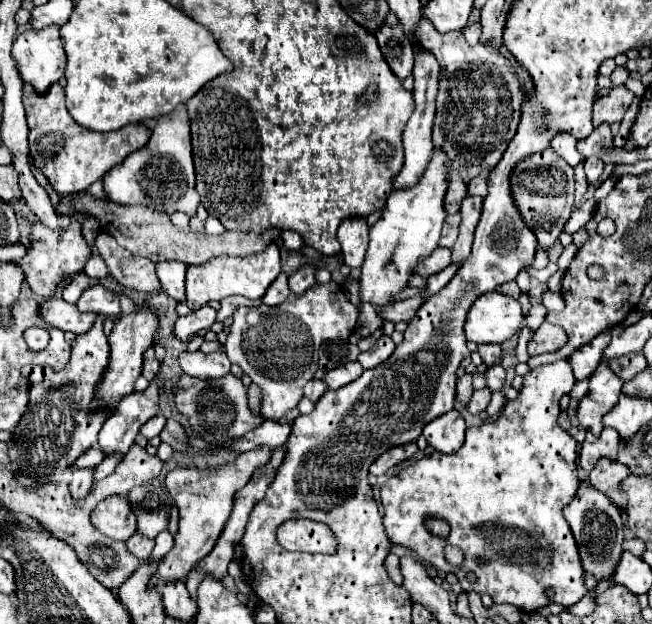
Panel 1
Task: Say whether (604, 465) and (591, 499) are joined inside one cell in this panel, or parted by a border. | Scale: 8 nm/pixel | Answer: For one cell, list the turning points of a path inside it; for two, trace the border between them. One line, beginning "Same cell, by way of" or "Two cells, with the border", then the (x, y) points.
Two cells, with the border (588, 482), (591, 488), (597, 489), (600, 493), (606, 495), (613, 502), (615, 508), (618, 508), (621, 512)

